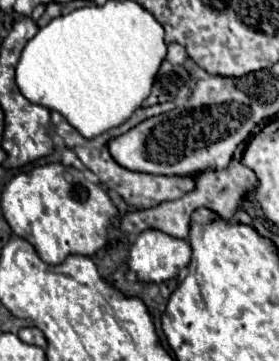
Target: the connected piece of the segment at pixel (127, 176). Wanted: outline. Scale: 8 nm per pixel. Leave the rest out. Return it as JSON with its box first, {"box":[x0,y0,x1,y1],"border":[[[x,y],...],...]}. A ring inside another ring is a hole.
{"box":[51,113,195,209],"border":[[[51,113],[51,123],[55,127],[55,133],[63,137],[65,145],[69,149],[75,151],[75,155],[81,159],[81,163],[93,171],[101,183],[105,183],[109,189],[117,191],[127,205],[135,207],[135,209],[149,209],[155,207],[163,201],[171,201],[171,199],[179,199],[181,195],[185,195],[187,191],[195,189],[195,181],[193,177],[165,177],[165,175],[149,175],[149,173],[135,173],[129,169],[123,169],[121,165],[115,165],[113,157],[107,153],[107,145],[105,145],[105,135],[99,135],[95,139],[85,139],[81,133],[77,133],[59,113]]]}

